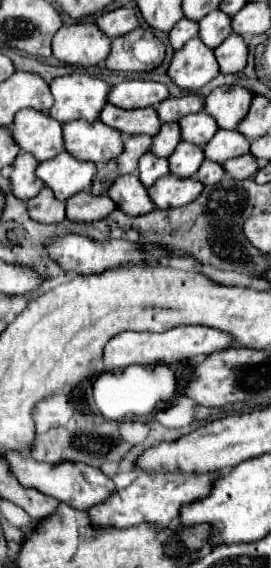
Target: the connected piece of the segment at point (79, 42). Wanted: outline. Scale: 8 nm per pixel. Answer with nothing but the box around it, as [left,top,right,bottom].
[53,22,111,66]

